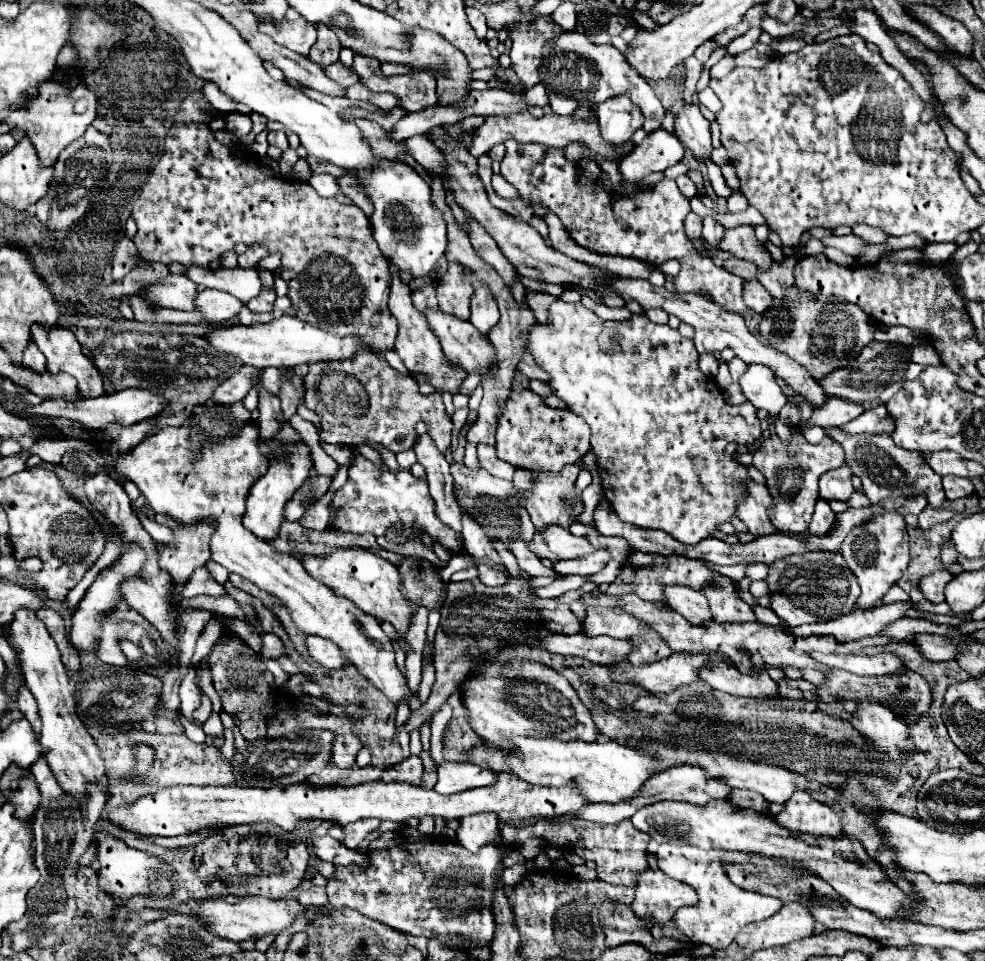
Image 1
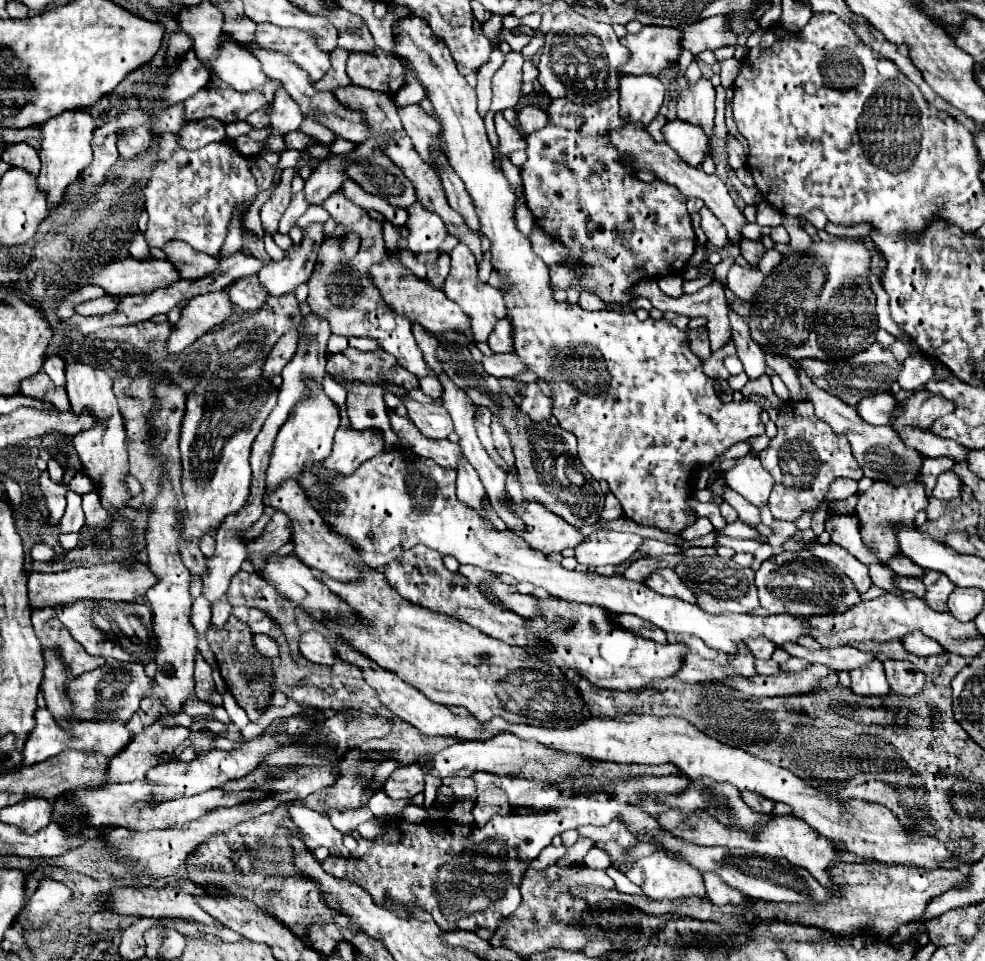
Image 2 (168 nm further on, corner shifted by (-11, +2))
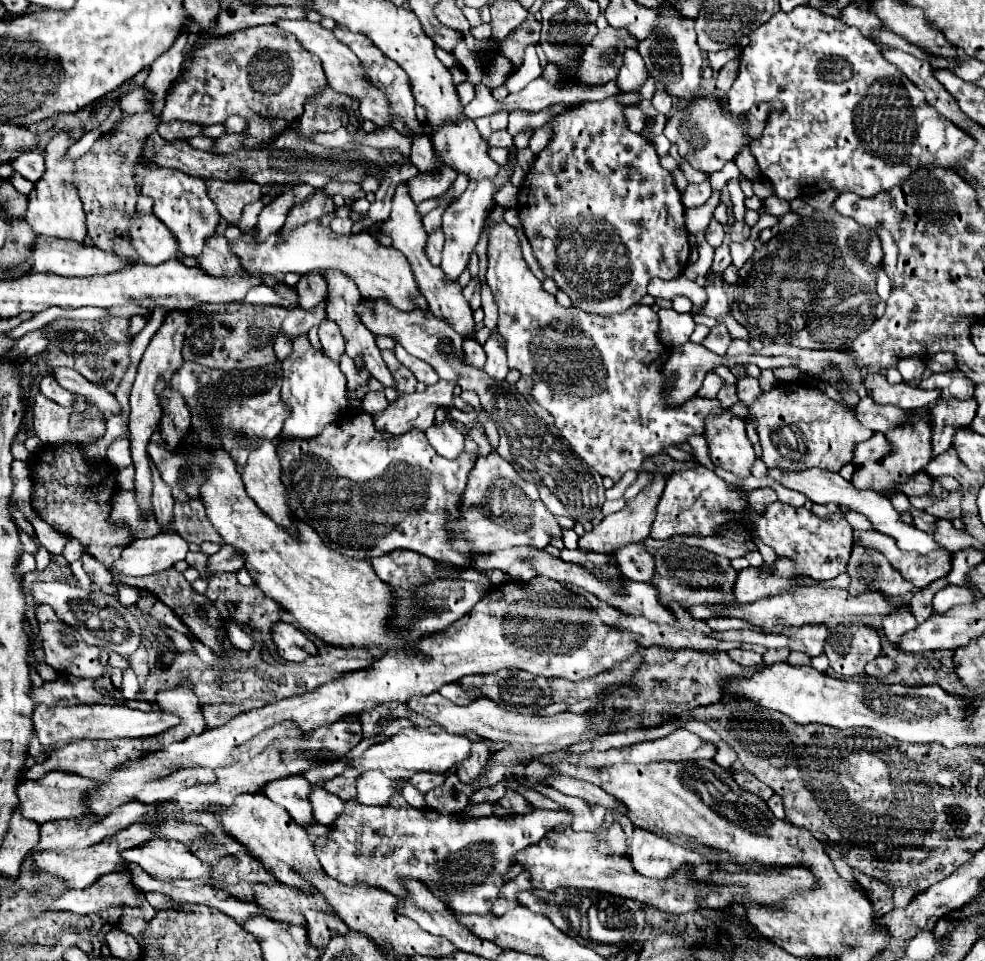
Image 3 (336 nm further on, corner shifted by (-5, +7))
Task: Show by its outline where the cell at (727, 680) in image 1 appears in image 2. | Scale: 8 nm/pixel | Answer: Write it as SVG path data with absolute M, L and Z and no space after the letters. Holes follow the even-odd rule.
M667 633L667 641L683 643L689 649L687 661L683 661L683 669L675 673L675 677L685 683L723 681L733 675L741 675L741 677L757 675L753 665L753 655L745 645L739 645L739 653L731 657L707 647L697 637L675 637L673 633Z

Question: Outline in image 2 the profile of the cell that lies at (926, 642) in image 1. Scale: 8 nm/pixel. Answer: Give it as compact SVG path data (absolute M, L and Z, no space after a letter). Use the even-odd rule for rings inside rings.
M911 633L911 637L903 637L901 643L909 653L923 655L923 657L943 651L943 647L937 641L931 641L931 637L927 637L925 633Z

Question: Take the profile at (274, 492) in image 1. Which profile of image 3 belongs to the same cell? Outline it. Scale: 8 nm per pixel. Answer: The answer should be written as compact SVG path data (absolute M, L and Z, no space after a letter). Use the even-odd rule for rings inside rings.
M299 336L293 340L293 352L287 360L283 360L283 388L281 400L285 402L289 416L285 418L283 430L277 436L277 442L289 440L313 440L317 438L325 426L343 418L347 408L345 398L345 376L339 370L339 364L329 360L323 352L315 350L307 336Z

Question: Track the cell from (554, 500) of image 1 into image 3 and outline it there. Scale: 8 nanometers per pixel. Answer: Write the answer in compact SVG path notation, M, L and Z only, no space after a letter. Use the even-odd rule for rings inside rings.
M361 300L357 306L357 312L361 312L361 318L365 320L365 326L383 336L397 338L403 348L431 364L439 378L443 380L455 380L455 396L469 390L479 396L481 408L487 416L493 418L497 432L499 432L499 446L501 456L505 456L517 474L533 482L539 488L543 504L549 508L553 516L567 516L575 522L589 522L595 518L605 502L605 488L601 482L599 472L593 472L575 452L569 448L567 440L559 436L555 424L547 424L545 418L541 418L529 398L531 382L523 380L519 384L509 384L505 380L495 380L481 368L473 368L465 364L465 354L461 348L463 336L457 334L443 318L433 316L433 312L417 310L417 312L393 312L389 304L373 304L373 300Z

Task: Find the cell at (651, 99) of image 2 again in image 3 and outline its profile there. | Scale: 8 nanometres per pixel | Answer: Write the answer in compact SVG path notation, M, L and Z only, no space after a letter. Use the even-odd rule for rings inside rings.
M637 50L625 52L625 62L623 62L623 66L619 70L619 76L617 76L619 90L623 94L639 92L647 78L649 78L649 72L645 68L645 62L643 62L641 54Z

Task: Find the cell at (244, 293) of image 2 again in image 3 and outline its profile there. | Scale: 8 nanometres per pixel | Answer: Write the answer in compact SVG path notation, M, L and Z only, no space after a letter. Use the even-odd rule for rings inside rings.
M213 236L199 256L199 266L211 276L249 276L241 260L231 252L225 236Z

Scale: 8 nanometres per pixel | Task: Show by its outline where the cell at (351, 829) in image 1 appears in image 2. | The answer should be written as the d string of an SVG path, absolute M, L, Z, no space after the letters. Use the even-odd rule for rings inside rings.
M369 807L343 809L343 811L339 811L339 809L329 809L327 815L329 815L329 819L331 819L331 825L333 825L335 829L339 829L343 835L349 835L351 831L355 831L359 823L375 819L375 815L369 811Z

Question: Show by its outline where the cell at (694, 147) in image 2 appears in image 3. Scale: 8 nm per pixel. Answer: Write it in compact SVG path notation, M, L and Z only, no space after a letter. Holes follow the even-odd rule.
M701 94L699 106L697 104L689 104L689 108L685 108L685 118L679 116L671 116L665 124L663 134L679 148L679 154L697 170L703 170L707 174L721 170L723 164L727 160L733 160L735 154L751 140L757 138L761 134L761 128L765 126L765 116L769 116L769 112L783 111L783 103L779 100L771 102L761 102L757 108L753 108L753 112L749 112L749 120L751 124L747 128L741 128L741 124L737 124L737 120L733 120L729 114L723 114L715 96L705 96Z

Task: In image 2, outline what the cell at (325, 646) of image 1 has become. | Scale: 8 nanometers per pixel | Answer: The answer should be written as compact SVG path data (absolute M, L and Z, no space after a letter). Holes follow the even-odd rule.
M317 631L301 633L299 651L307 661L319 663L319 665L333 665L335 659L337 659L333 649L331 649L331 645L327 643L327 639Z

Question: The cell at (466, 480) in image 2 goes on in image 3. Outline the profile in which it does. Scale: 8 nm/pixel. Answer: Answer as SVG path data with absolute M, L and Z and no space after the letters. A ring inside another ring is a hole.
M449 418L445 420L443 426L435 426L435 424L433 424L431 428L427 428L425 434L427 434L429 444L435 446L435 450L437 450L443 458L451 458L451 460L457 460L457 458L459 458L459 454L461 454L461 450L463 450L465 438L463 438L461 432L457 432L457 430L451 426Z

